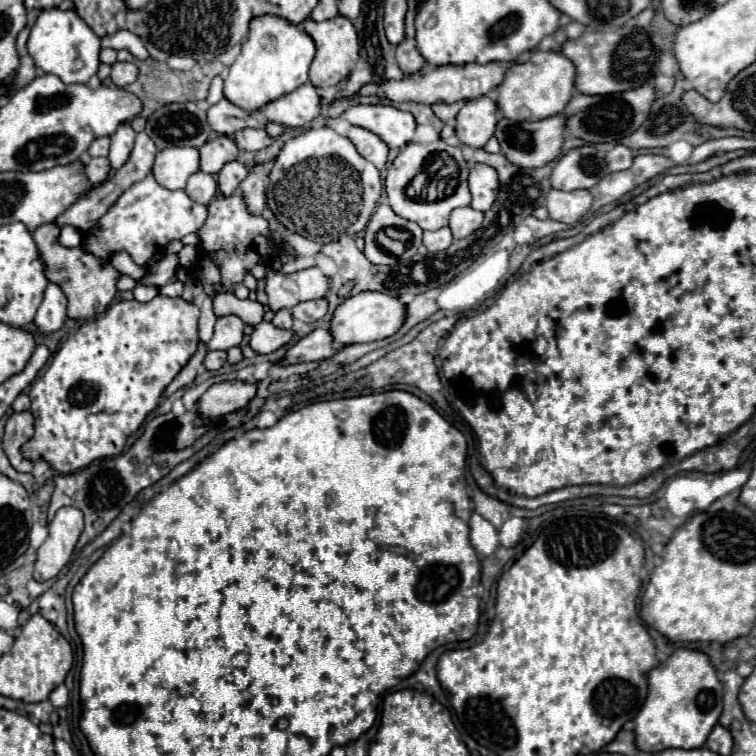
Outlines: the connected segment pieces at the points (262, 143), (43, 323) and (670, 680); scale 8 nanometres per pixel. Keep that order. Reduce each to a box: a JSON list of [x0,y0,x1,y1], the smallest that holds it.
[[234,129,272,151],[34,283,68,335],[634,649,722,753]]

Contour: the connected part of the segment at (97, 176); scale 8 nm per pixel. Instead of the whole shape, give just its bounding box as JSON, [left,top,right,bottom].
[84,157,110,185]

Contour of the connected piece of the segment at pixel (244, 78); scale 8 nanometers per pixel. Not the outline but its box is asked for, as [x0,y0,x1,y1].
[224,15,316,113]

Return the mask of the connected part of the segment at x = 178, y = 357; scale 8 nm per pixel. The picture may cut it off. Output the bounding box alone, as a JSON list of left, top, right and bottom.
[22,293,200,473]

